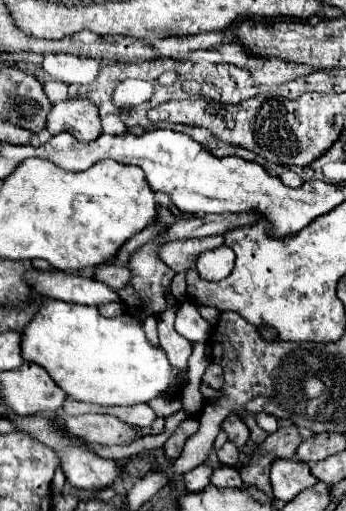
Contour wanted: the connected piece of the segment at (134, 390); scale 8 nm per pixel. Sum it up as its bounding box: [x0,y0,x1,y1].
[22,299,180,405]

